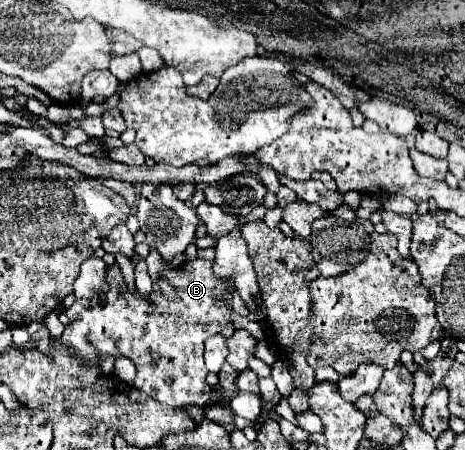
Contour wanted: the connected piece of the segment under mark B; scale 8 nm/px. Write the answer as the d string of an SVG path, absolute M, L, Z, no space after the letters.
M199 257L189 263L183 263L183 267L181 265L171 267L167 263L167 267L159 273L159 277L167 279L173 285L175 299L167 299L163 293L155 293L155 291L153 291L153 301L147 295L133 295L123 281L121 269L115 263L109 265L105 271L105 281L109 283L109 291L99 293L91 299L77 299L71 305L71 309L65 311L65 313L69 313L71 325L65 327L61 341L71 343L77 359L83 359L83 361L97 363L97 357L95 357L97 353L99 355L113 355L113 357L117 357L121 353L123 357L129 357L137 367L139 389L163 405L205 407L211 399L213 389L205 381L209 371L203 363L203 343L205 343L205 339L209 339L213 335L221 335L227 339L235 333L231 309L227 307L227 299L235 291L233 277L217 277L213 273L213 261L205 261Z

